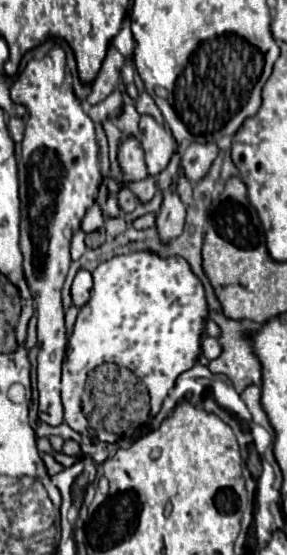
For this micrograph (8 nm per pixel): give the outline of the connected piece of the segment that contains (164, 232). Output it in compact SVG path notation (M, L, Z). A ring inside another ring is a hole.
M174 188L166 190L164 202L162 202L162 208L160 208L158 220L156 220L156 230L158 230L160 242L170 242L182 234L184 216L186 216L186 208L180 202L178 192Z

